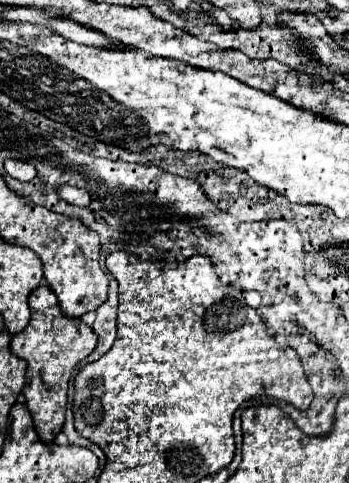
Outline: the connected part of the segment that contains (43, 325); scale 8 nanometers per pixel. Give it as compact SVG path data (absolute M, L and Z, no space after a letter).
M38 286L30 294L30 310L32 318L30 324L12 336L10 350L28 362L28 376L26 386L22 390L26 398L26 406L34 418L36 432L42 442L52 444L56 434L64 426L64 412L66 412L66 394L68 394L68 380L74 366L84 360L96 348L96 334L90 326L86 326L80 318L76 322L66 318L60 310L56 294L48 286Z

